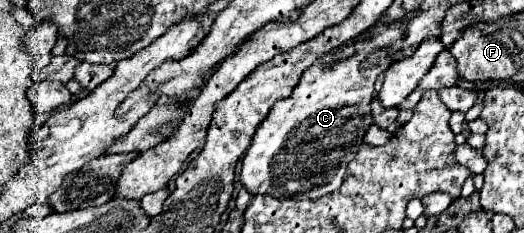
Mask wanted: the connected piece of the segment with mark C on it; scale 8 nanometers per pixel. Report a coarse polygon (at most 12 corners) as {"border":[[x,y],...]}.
{"border":[[371,50],[307,68],[243,158],[251,194],[315,200],[343,184],[371,126]]}

